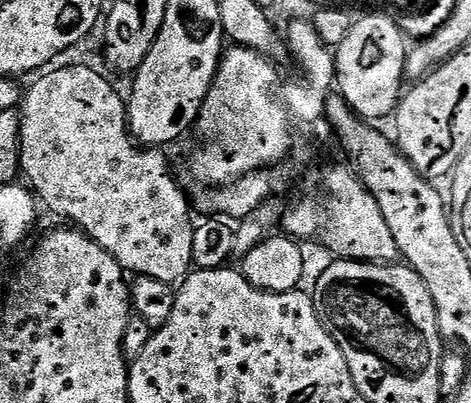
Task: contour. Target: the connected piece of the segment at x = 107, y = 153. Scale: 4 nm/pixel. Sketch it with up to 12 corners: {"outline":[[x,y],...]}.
{"outline":[[84,64],[22,96],[19,171],[125,273],[179,285],[193,213]]}

